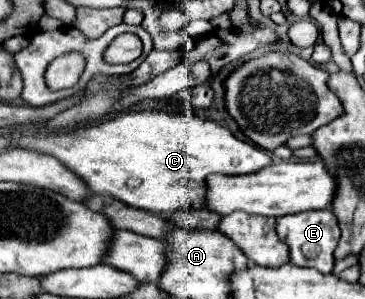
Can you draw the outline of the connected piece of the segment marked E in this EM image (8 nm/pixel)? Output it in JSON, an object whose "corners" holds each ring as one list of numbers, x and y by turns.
{"corners":[[329,209,285,215,285,217,277,219,277,235,281,241,287,243,289,257,291,257,293,265,311,267,311,269,317,269,319,273,331,273,333,271,333,265,335,265,333,251,337,247,341,231,339,231,335,215]]}

